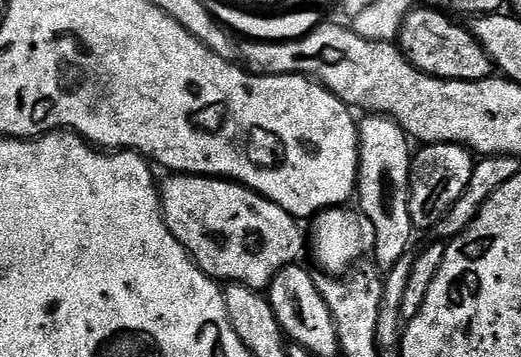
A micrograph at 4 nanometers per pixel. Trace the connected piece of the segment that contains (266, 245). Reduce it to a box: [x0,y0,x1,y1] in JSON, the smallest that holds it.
[160,173,304,291]

